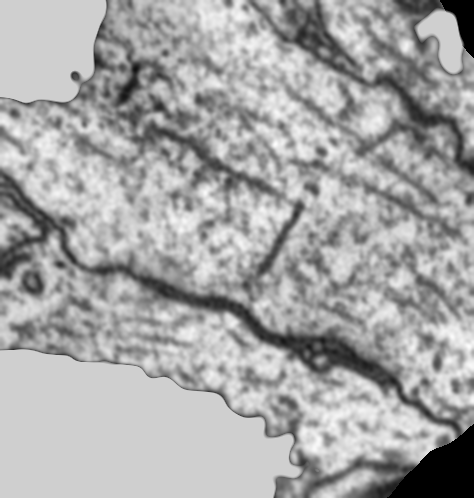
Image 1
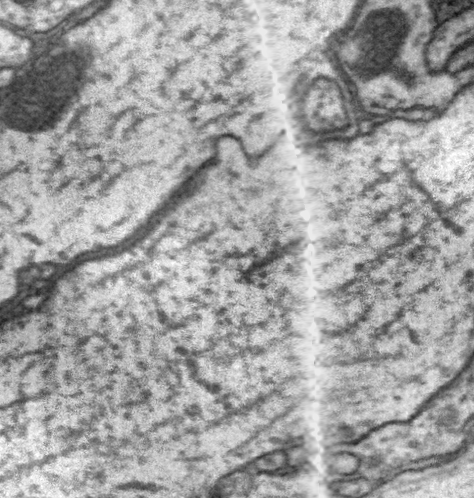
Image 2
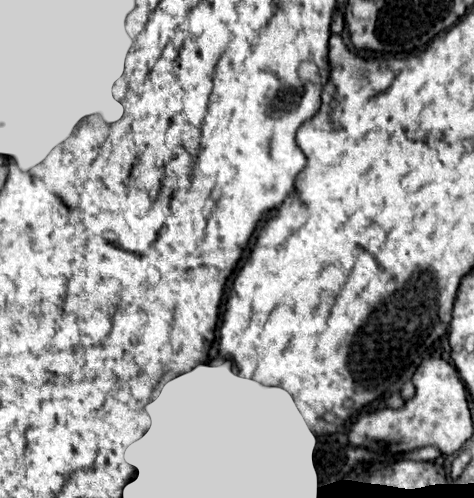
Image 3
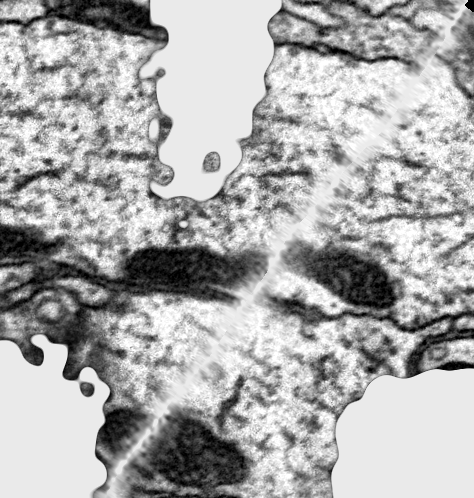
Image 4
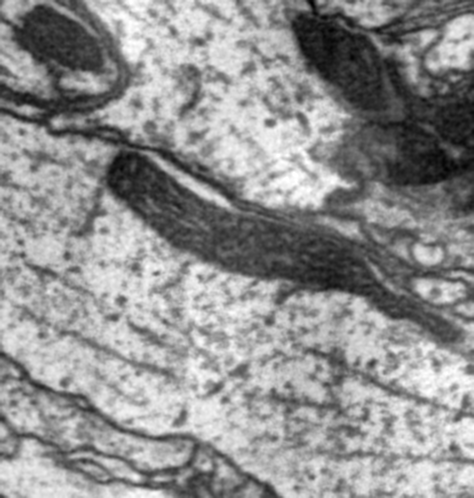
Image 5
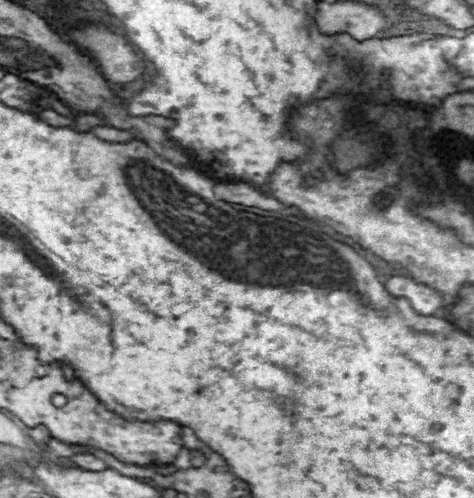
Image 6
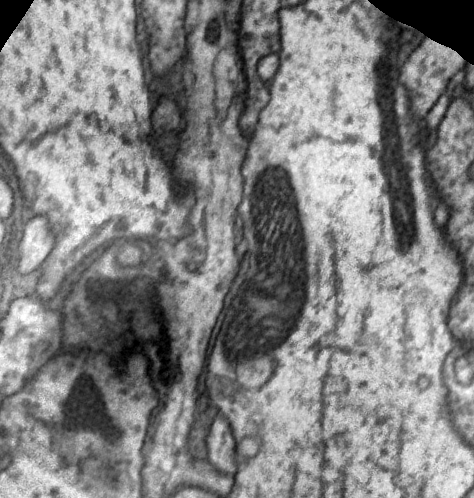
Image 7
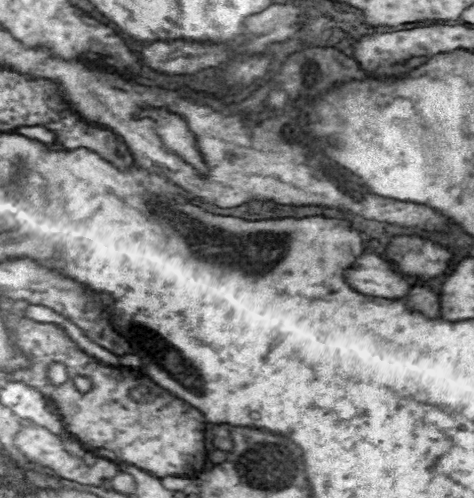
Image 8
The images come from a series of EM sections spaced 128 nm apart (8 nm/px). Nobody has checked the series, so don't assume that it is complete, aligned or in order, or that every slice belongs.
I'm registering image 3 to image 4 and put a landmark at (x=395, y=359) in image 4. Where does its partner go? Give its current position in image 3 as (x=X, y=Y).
(x=360, y=87)

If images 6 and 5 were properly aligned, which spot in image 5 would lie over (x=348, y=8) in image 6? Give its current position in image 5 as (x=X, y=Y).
(x=338, y=3)

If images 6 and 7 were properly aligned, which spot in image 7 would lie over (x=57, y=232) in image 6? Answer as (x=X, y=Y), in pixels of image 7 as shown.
(x=359, y=128)

